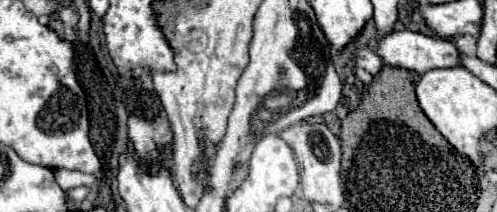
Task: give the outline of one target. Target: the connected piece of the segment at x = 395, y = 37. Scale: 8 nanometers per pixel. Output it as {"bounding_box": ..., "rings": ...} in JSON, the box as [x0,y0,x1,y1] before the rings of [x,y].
{"bounding_box":[377,30,459,74],"rings":[[[411,30],[391,32],[379,38],[377,54],[389,66],[415,70],[419,74],[433,68],[459,66],[459,50],[451,42]]]}

